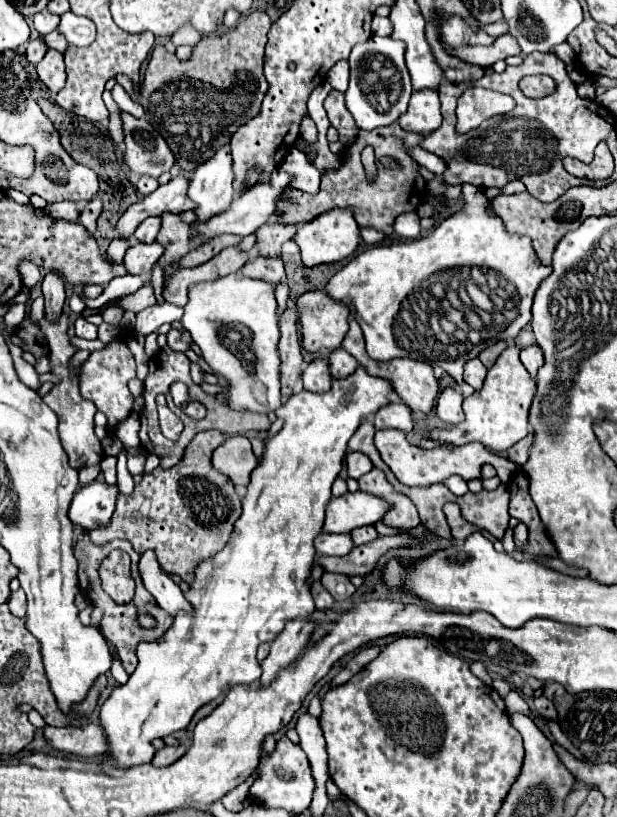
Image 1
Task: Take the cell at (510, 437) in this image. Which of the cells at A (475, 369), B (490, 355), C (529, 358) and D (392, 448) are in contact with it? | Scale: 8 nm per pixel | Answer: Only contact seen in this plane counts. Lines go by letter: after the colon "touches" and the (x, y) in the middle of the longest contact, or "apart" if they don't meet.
A: touches (483, 382)
B: touches (498, 355)
C: touches (524, 366)
D: touches (481, 444)

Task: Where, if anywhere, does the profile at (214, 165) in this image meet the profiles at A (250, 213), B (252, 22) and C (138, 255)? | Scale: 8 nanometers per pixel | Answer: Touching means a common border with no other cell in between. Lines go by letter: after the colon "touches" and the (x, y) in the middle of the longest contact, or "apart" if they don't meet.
A: touches (218, 211)
B: touches (210, 157)
C: apart

